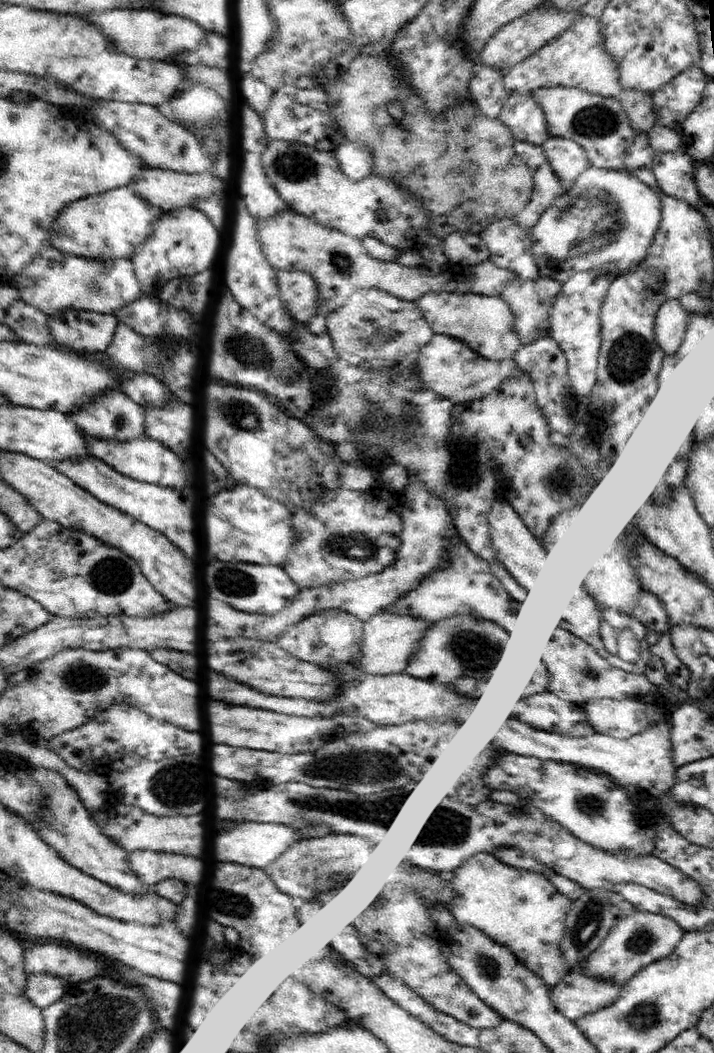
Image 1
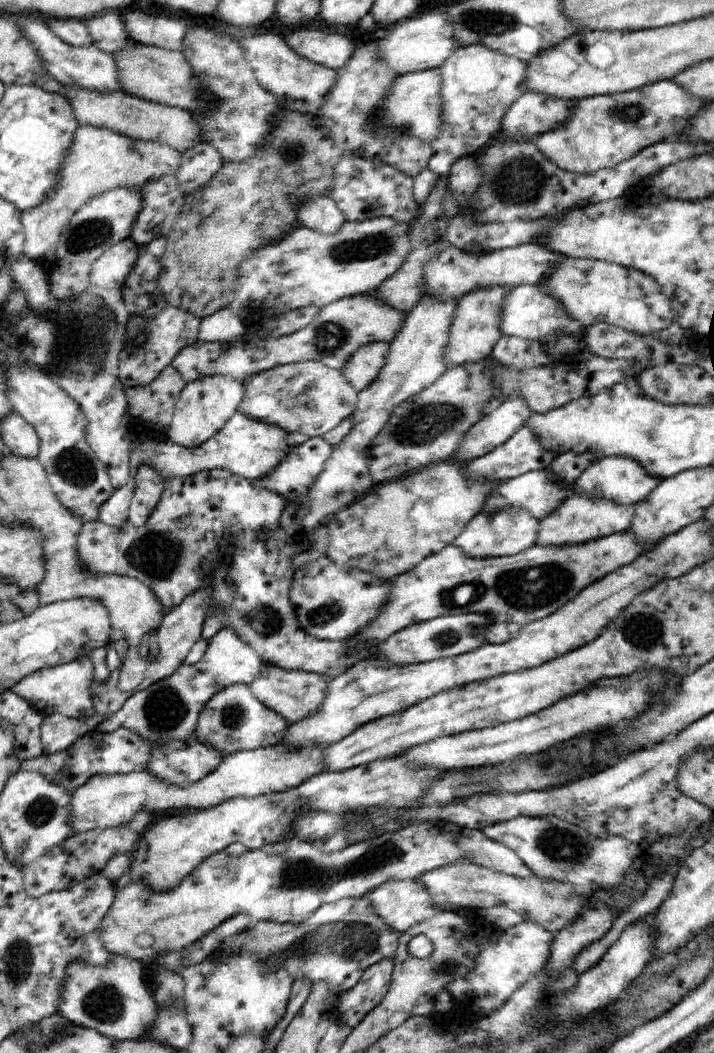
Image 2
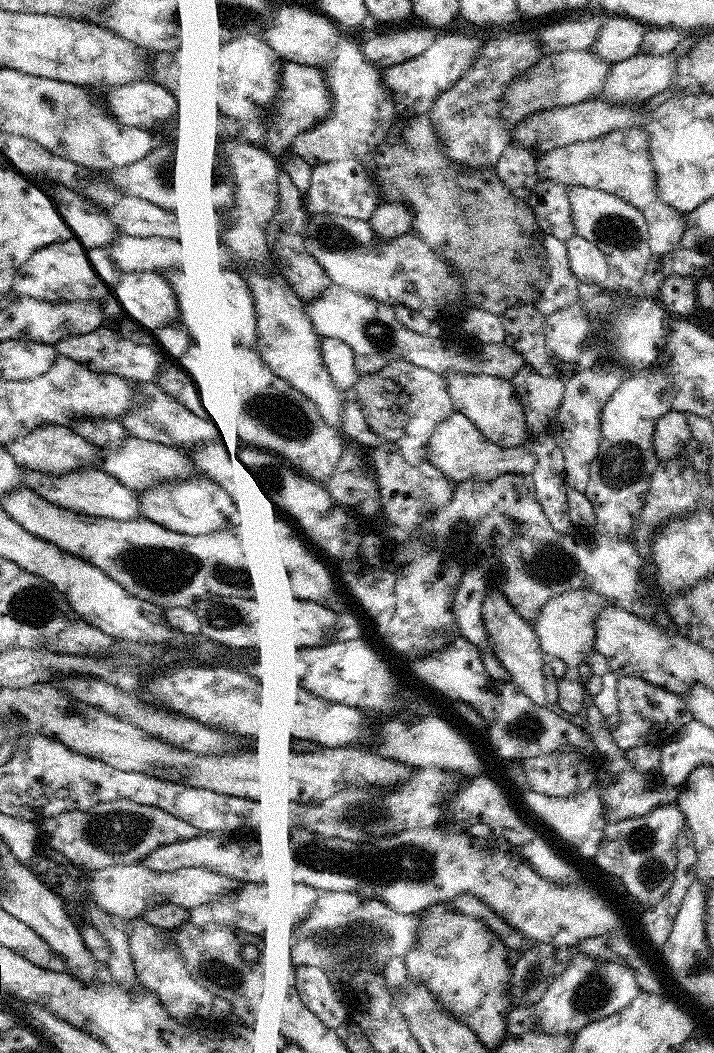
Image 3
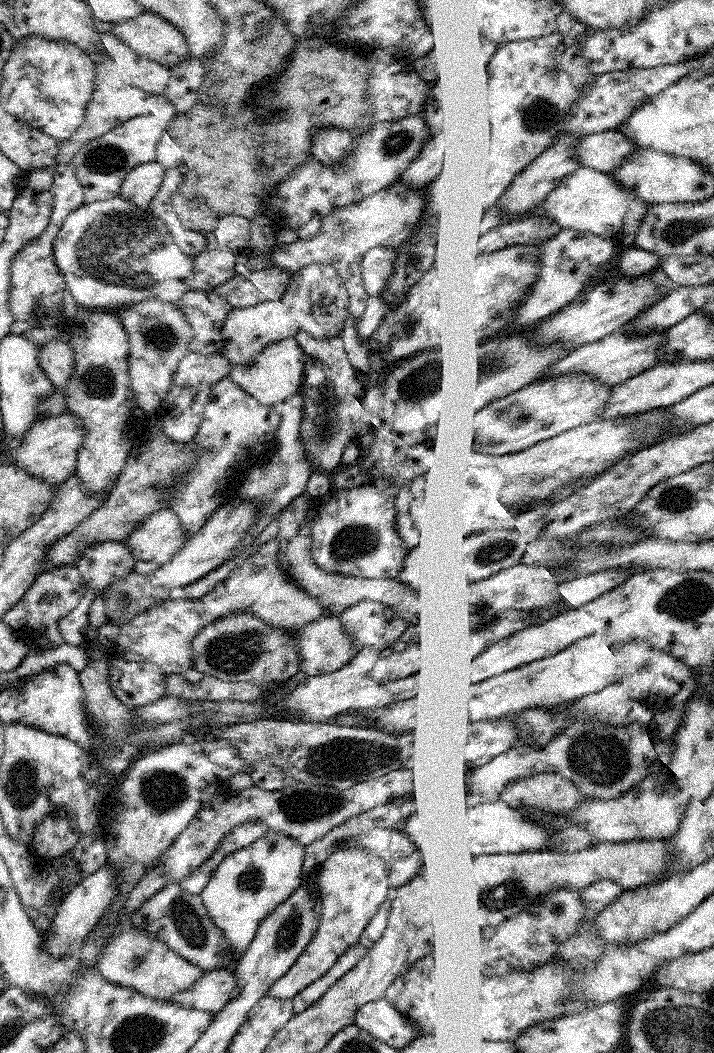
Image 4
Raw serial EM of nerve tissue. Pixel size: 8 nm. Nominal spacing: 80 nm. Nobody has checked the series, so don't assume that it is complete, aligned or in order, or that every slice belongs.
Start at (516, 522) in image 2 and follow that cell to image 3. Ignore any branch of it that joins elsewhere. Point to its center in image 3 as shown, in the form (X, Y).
(193, 506)

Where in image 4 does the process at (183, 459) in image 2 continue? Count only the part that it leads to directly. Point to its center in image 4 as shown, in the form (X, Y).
(282, 369)

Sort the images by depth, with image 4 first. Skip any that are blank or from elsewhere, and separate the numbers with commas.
4, 1, 3, 2

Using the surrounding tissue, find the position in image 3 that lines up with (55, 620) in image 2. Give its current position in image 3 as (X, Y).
(660, 639)

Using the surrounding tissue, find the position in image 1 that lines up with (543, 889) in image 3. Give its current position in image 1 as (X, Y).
(588, 847)

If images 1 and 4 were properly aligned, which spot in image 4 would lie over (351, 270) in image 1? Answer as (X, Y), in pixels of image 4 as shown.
(331, 246)

